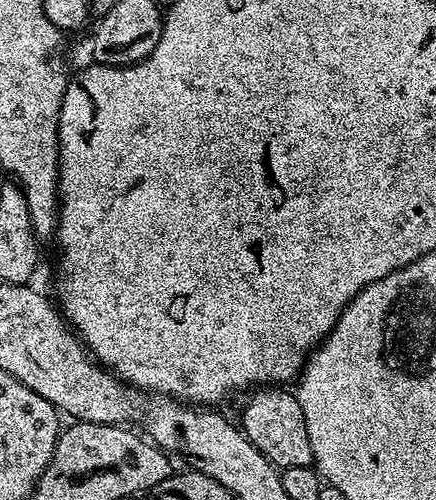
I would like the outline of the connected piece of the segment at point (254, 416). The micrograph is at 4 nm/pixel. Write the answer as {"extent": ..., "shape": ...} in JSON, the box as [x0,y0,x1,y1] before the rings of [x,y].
{"extent":[242,385,313,469],"shape":[[[268,385],[263,389],[253,390],[248,397],[248,404],[244,407],[244,423],[242,422],[244,436],[277,469],[294,465],[313,466],[310,433],[306,427],[306,417],[302,417],[302,405],[296,400],[295,394],[291,390]]]}

